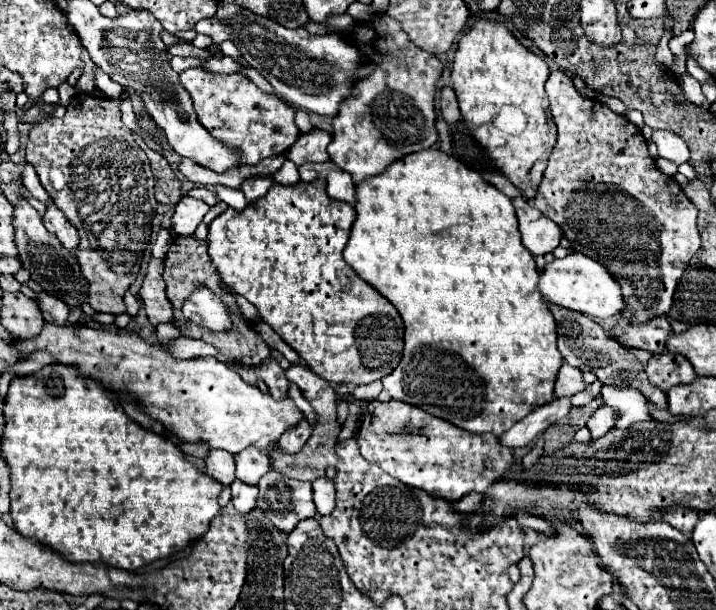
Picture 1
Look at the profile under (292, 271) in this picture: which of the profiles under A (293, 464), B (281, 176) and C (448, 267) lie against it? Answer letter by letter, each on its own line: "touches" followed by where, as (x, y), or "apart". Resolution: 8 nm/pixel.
A: touches (319, 376)
B: touches (285, 184)
C: touches (377, 291)

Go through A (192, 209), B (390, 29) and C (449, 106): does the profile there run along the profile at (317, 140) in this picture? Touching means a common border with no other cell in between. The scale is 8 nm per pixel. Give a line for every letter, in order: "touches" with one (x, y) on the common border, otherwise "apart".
A: apart
B: touches (327, 146)
C: apart

